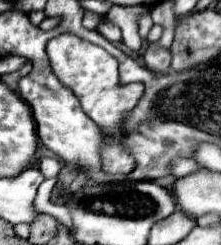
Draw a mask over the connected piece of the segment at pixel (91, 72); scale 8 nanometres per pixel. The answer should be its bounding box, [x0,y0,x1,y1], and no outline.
[47,34,145,174]

